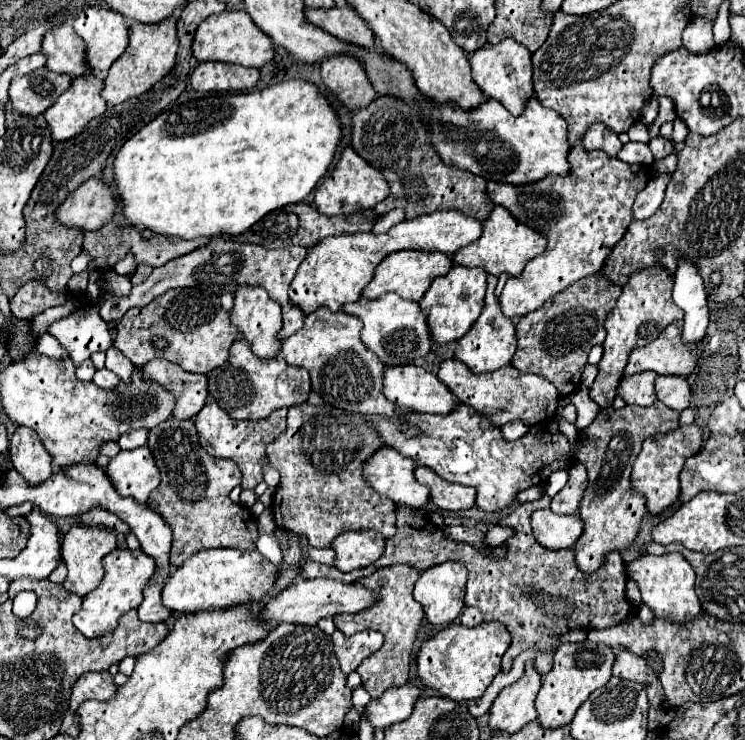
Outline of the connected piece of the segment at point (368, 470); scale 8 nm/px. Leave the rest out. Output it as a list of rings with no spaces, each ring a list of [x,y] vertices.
[[[388,445],[378,449],[364,465],[364,477],[370,481],[372,489],[394,503],[420,509],[430,501],[430,489],[416,481],[414,471],[416,461]]]

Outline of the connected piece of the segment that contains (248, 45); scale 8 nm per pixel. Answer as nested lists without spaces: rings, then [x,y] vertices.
[[[226,9],[202,21],[202,25],[196,31],[192,51],[196,61],[224,61],[224,63],[236,63],[242,67],[262,67],[274,57],[272,39],[264,35],[254,25],[250,15],[242,9]]]

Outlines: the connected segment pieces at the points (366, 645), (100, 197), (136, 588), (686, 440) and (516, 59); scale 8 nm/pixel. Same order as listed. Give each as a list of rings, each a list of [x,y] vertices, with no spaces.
[[[336,631],[332,635],[334,653],[346,675],[356,671],[366,657],[376,653],[382,647],[382,641],[384,639],[378,631],[362,631],[351,637],[344,635],[342,631]]]
[[[102,177],[88,179],[60,205],[56,219],[70,227],[96,231],[116,213],[116,197]]]
[[[114,549],[112,553],[108,553],[104,557],[102,563],[106,569],[102,583],[82,599],[80,611],[74,613],[74,617],[72,617],[74,627],[88,639],[114,631],[118,625],[118,619],[126,611],[138,609],[138,605],[142,603],[142,589],[156,569],[154,559],[150,555],[146,555],[142,551],[130,551],[130,549]]]
[[[692,423],[692,425],[682,425],[680,429],[670,431],[670,433],[656,433],[644,441],[642,451],[632,469],[632,487],[634,491],[646,497],[646,507],[652,515],[662,515],[666,509],[670,509],[676,503],[680,495],[678,475],[682,471],[686,457],[700,451],[702,435],[704,431],[696,423]]]
[[[504,39],[498,45],[484,45],[478,49],[478,53],[470,55],[470,65],[472,65],[472,79],[474,83],[480,85],[480,89],[500,101],[514,117],[522,115],[526,101],[534,97],[534,87],[532,87],[532,61],[530,61],[530,51],[520,45],[514,39]]]

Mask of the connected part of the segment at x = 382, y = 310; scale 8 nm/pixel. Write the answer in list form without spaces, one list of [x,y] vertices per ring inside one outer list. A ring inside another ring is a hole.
[[[388,293],[388,295],[382,295],[378,299],[360,297],[358,301],[344,305],[344,311],[360,317],[364,321],[364,327],[360,331],[362,343],[370,351],[374,351],[380,357],[380,361],[388,367],[410,365],[416,359],[426,357],[432,349],[434,341],[430,337],[428,319],[416,301],[406,301],[394,293]]]

